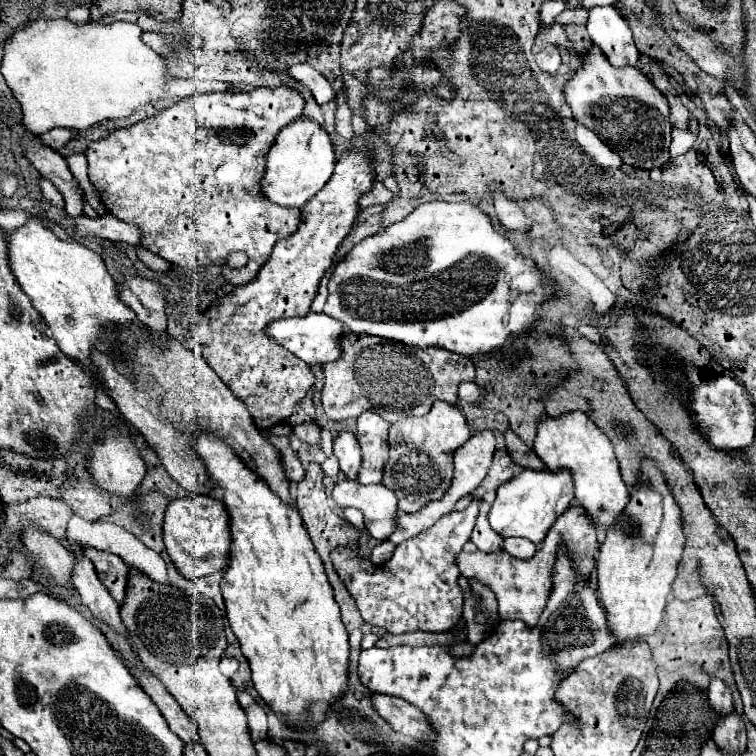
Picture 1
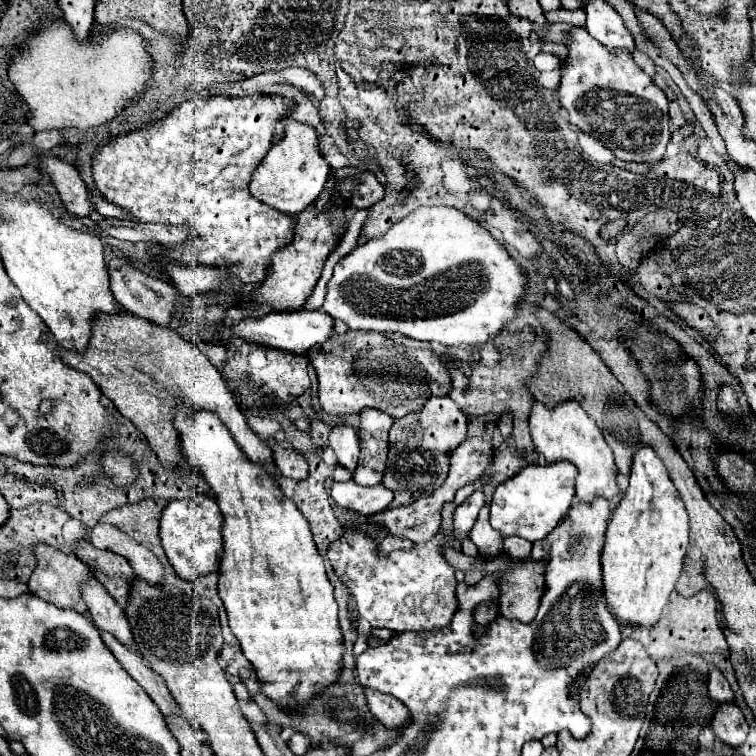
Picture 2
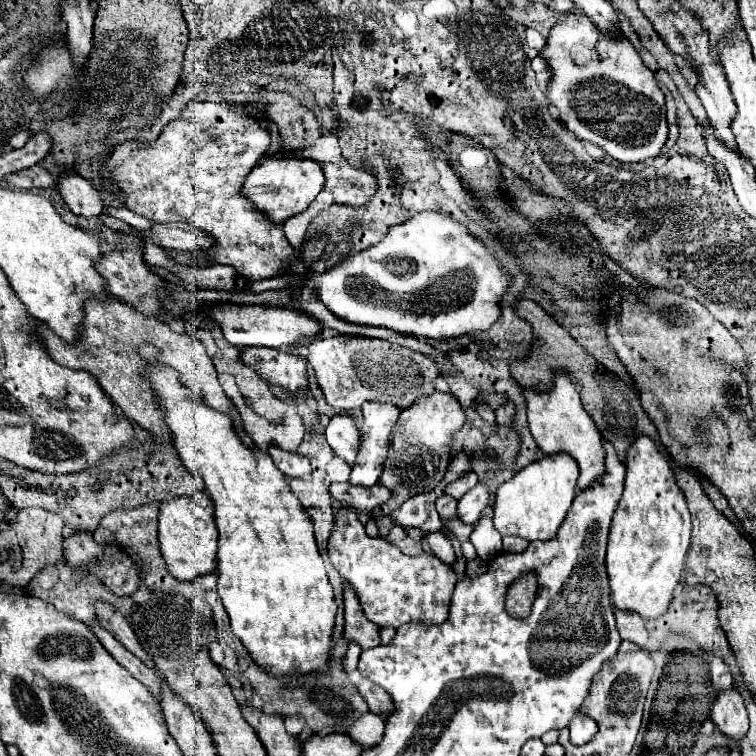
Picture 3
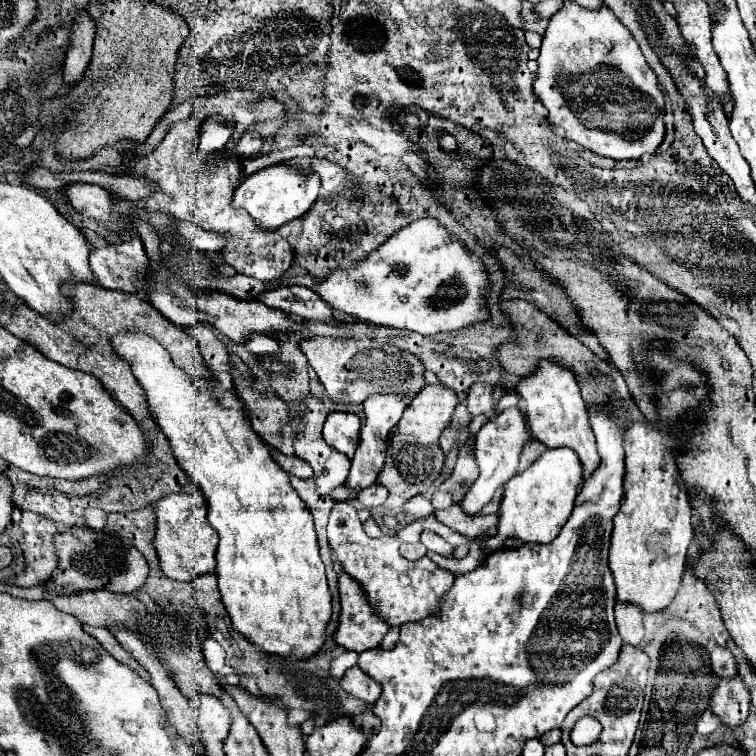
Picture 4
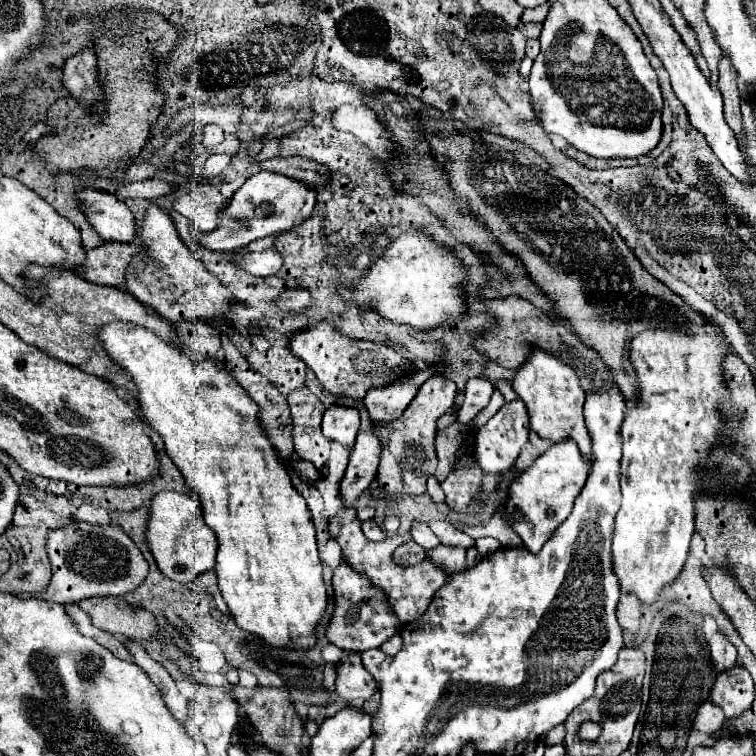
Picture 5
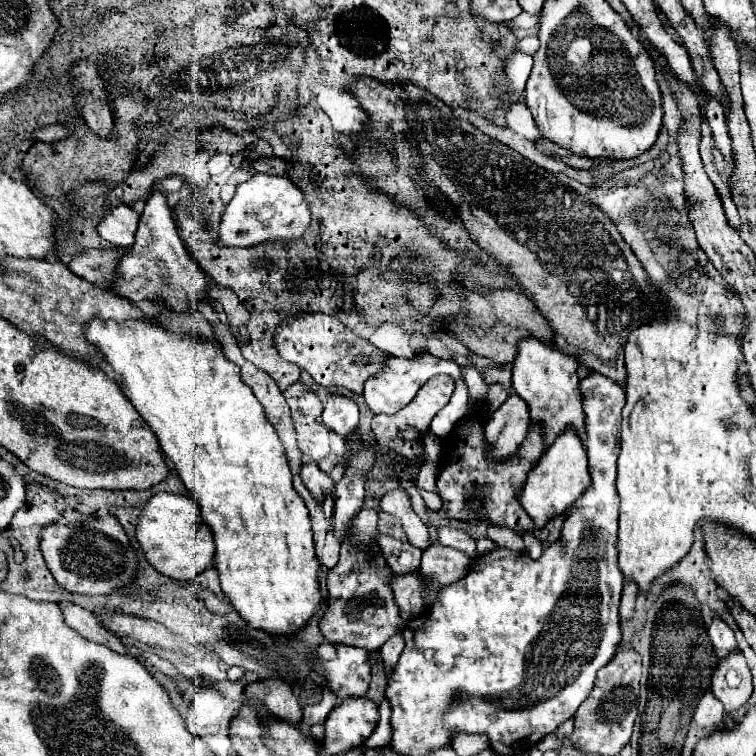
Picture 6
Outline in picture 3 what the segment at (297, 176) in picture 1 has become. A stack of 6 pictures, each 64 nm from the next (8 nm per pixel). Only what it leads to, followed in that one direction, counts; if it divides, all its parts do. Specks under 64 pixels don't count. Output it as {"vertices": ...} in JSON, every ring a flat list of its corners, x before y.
{"vertices":[[266,158,260,166,256,166,248,174,240,194,244,194,244,198,248,198,262,216,272,220,272,224,282,224,288,218,304,212,314,202,322,186,324,174,318,162,304,158,284,158,284,160]]}

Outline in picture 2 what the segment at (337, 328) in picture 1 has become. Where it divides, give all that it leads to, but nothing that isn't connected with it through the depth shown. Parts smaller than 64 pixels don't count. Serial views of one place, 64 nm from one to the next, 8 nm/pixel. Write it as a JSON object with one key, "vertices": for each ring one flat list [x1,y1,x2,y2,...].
{"vertices":[[300,308,298,312,268,312,268,316,264,318,260,316,260,320,240,320,240,324,236,324,236,334,244,336,250,342,266,344,294,354,306,354,310,348,324,344,330,338,332,328,334,328,334,320,324,310,312,312]]}

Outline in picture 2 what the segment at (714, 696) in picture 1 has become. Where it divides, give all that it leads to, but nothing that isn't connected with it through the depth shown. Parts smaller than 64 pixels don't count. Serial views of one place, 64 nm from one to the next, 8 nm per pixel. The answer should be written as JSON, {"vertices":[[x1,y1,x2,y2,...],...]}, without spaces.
{"vertices":[[712,668,708,674,708,692,716,702,730,702,734,698,728,680,718,668]]}

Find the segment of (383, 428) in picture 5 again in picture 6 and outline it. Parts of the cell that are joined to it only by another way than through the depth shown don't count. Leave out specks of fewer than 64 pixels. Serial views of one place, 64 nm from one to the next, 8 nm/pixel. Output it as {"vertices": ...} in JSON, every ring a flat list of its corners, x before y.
{"vertices":[[434,376,430,378,422,388,420,392,414,396,414,400,400,412,396,412,396,416,388,416,388,414,378,414,372,418,372,432,376,434,380,446,388,448,396,448,398,452,402,452,406,458,412,460,414,464,414,478,418,474,418,468,420,468,420,446,418,446,418,434,428,430,430,426,430,420,436,416,438,410,442,410,448,402,450,402,450,396,454,392,454,380,450,376]]}

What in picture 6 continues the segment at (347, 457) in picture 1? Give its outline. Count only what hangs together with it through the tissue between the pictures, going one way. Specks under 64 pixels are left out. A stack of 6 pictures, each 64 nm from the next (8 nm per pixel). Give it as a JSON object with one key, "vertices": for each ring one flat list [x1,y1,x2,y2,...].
{"vertices":[[330,394,322,418,328,428,346,436,358,426,358,404,342,394]]}

